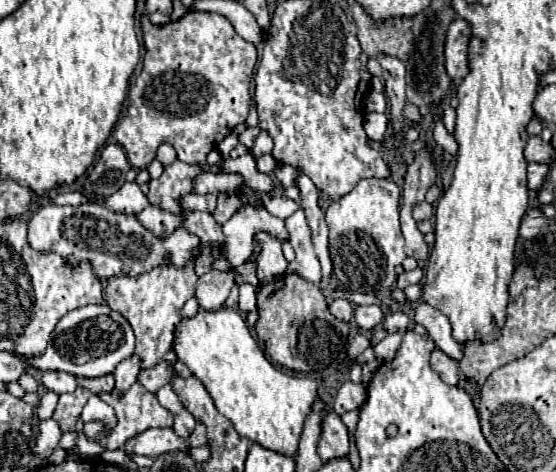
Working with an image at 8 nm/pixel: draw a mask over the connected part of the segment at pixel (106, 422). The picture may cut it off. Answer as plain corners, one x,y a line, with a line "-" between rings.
91,398
87,402
87,406
83,408
83,414
81,414
83,422
93,422
93,424
101,424
103,430
99,434
99,438
105,438
113,432
113,428
117,426
117,412
113,406
101,402
99,398

